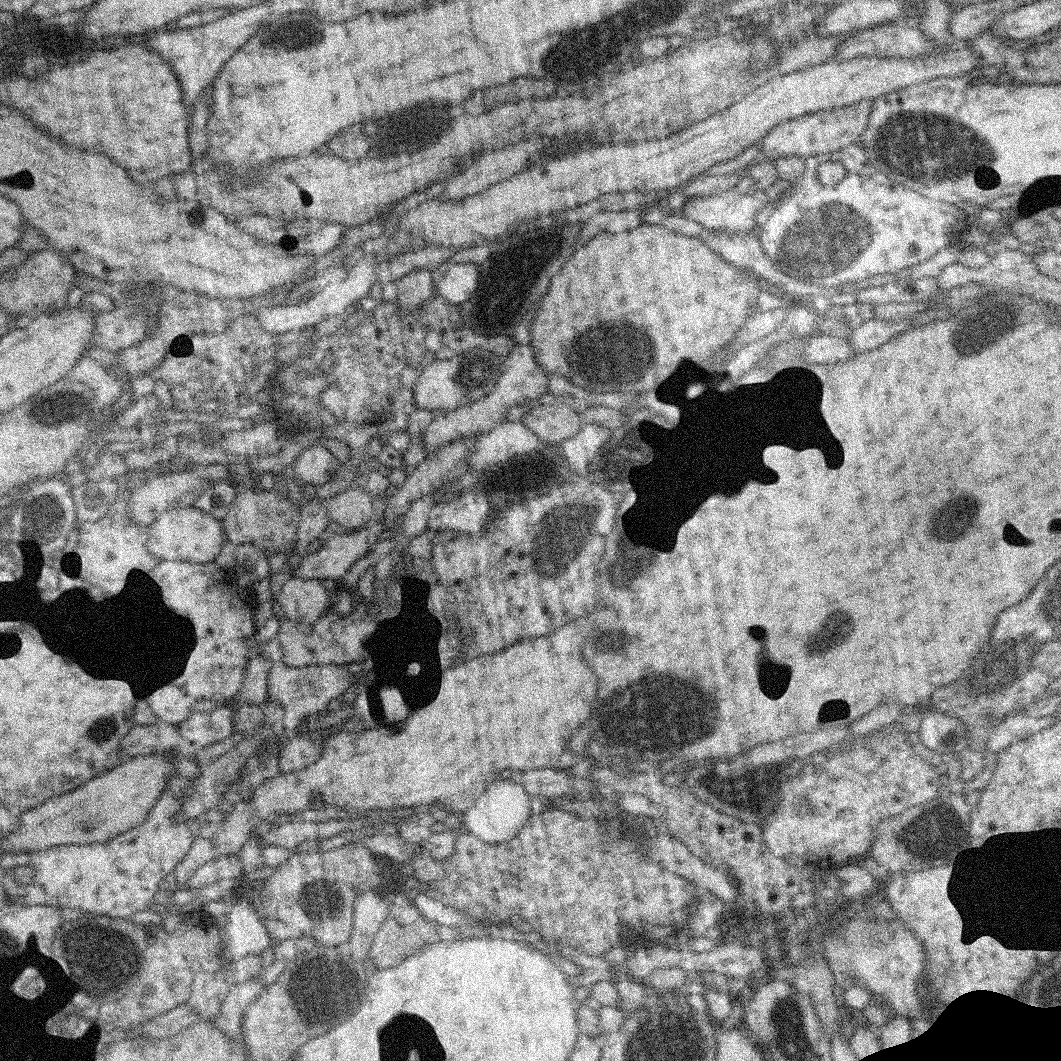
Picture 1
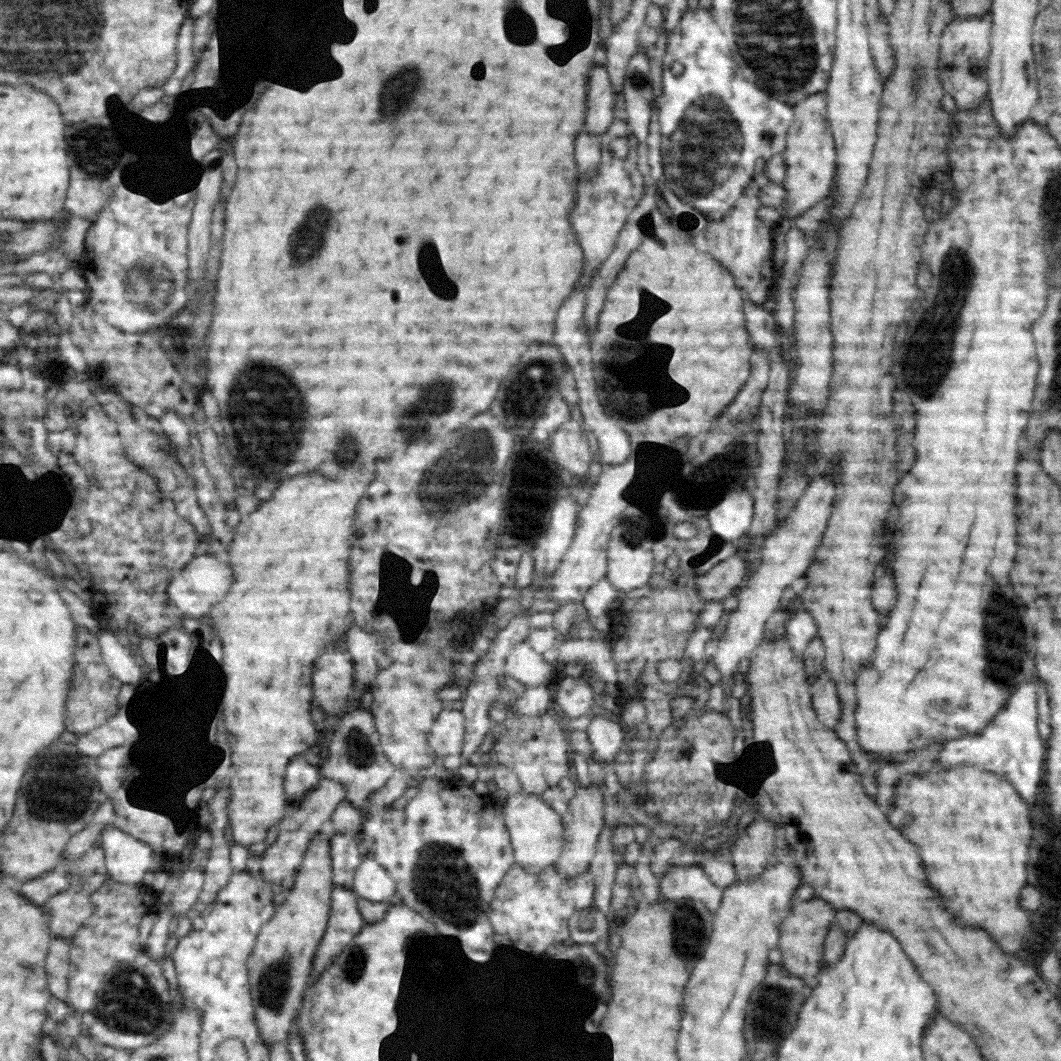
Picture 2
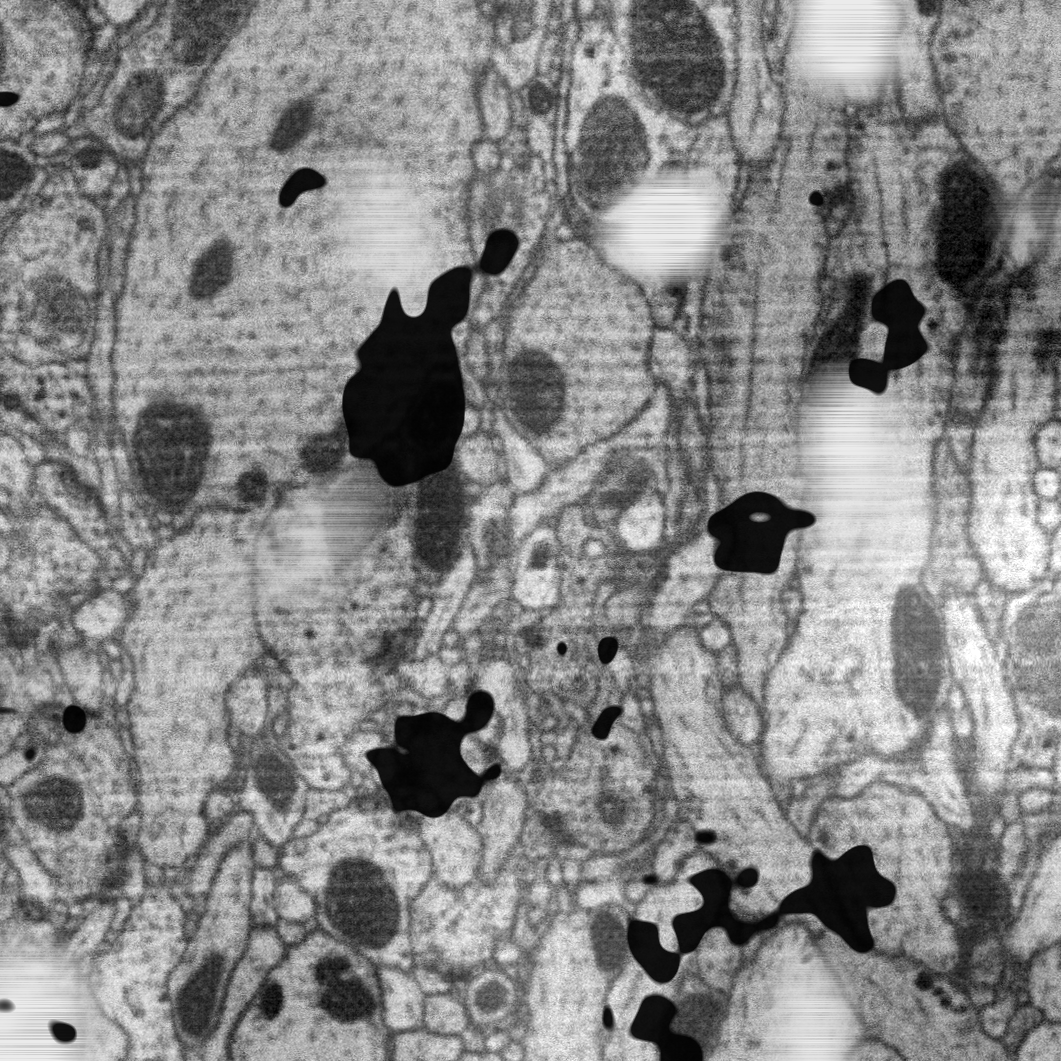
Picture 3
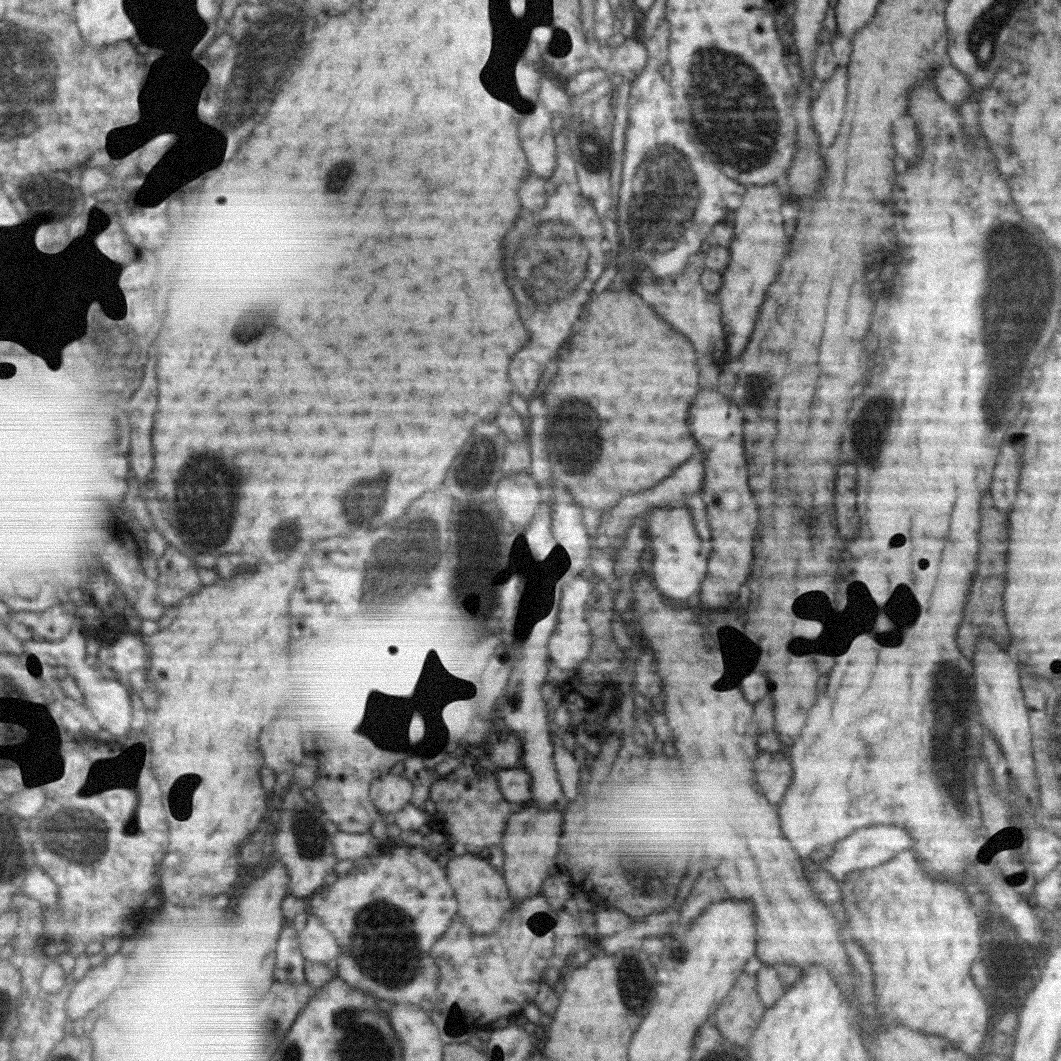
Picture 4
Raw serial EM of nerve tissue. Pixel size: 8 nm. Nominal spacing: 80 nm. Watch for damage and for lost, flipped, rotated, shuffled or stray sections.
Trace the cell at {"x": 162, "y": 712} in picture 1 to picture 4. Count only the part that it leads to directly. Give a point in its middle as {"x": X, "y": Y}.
{"x": 319, "y": 945}

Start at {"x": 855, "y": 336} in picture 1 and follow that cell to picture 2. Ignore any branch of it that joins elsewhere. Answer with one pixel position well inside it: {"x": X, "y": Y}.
{"x": 600, "y": 93}

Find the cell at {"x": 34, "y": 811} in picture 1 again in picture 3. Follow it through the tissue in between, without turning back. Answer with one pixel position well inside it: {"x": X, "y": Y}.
{"x": 197, "y": 989}

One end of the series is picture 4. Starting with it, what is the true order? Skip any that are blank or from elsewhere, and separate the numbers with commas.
4, 3, 2, 1

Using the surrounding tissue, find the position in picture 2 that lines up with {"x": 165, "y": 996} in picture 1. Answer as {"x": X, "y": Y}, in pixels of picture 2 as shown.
{"x": 85, "y": 947}

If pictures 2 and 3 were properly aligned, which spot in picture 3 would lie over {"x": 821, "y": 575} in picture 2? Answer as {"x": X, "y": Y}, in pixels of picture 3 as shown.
{"x": 733, "y": 592}

